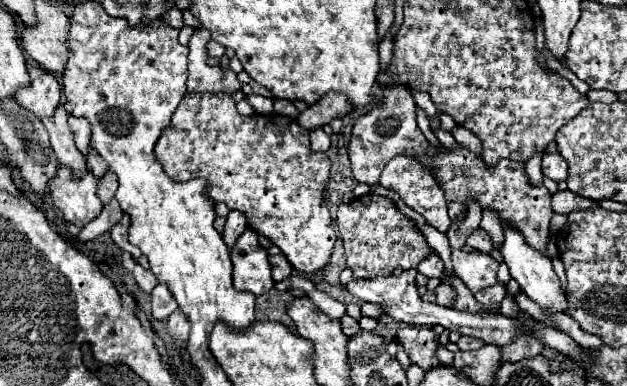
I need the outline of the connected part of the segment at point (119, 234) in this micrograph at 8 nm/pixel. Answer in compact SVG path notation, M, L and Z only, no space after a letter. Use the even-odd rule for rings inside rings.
M123 214L123 218L119 220L119 224L115 224L115 226L111 228L111 238L113 238L113 242L115 242L121 250L127 250L127 252L133 254L133 258L139 258L139 256L141 256L141 250L139 250L137 246L129 244L129 240L127 240L129 224L131 224L129 214Z

